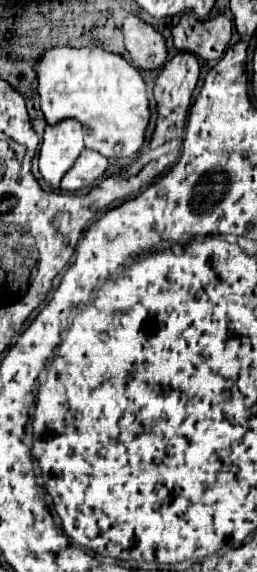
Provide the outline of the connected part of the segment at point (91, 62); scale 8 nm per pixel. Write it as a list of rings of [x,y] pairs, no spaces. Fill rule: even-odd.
[[[51,48],[35,66],[41,110],[47,124],[75,118],[83,124],[85,148],[107,158],[127,158],[139,152],[151,118],[147,86],[139,68],[103,48]]]

